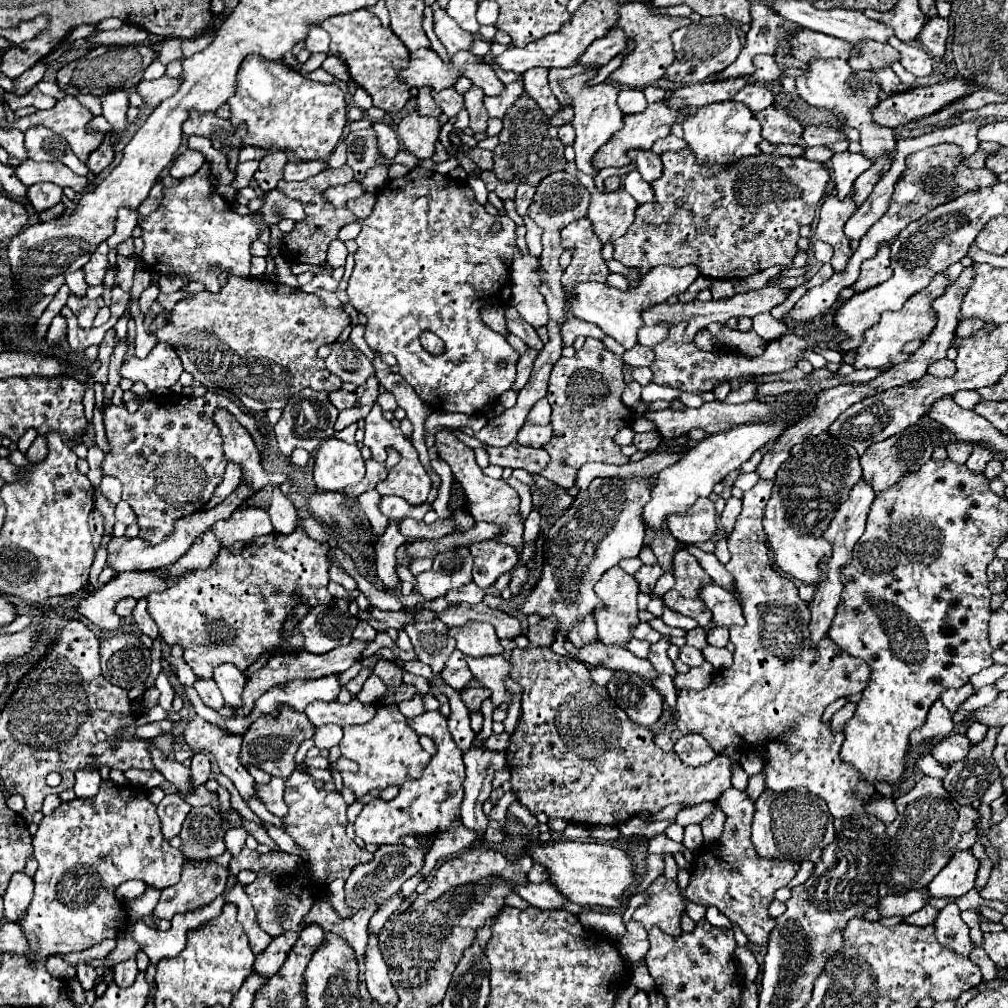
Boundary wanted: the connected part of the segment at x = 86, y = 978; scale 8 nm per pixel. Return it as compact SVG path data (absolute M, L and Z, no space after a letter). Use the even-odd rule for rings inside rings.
M78 963L78 965L76 965L76 977L80 979L80 983L82 983L84 989L90 989L90 987L94 987L96 971L94 971L94 967L90 967L88 963Z

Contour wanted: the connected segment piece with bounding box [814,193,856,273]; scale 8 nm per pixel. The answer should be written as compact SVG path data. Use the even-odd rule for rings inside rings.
M836 193L828 195L820 209L820 219L818 219L814 235L816 235L816 239L832 245L834 255L832 255L830 263L834 267L834 273L842 271L852 255L850 239L844 235L842 227L854 211L856 211L856 207L854 207L854 201L850 199L850 195L844 201L840 201L840 199L836 199Z

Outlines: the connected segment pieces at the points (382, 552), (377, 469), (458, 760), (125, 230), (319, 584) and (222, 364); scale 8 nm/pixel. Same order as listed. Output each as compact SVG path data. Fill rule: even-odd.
M390 521L386 533L376 541L376 571L382 579L384 589L396 589L398 587L398 575L396 575L396 549L406 543L406 537L400 535L398 523Z
M368 459L366 461L366 477L362 479L362 493L368 489L374 489L378 485L378 481L382 481L384 477L386 477L384 463L378 463L376 459Z
M426 711L414 719L410 725L416 733L428 735L436 743L436 755L430 763L420 770L418 778L408 779L400 787L400 793L390 801L372 799L364 805L362 813L358 815L354 829L356 835L364 839L364 843L374 845L398 845L406 835L422 835L422 837L436 837L448 831L454 821L460 821L460 805L464 799L464 761L460 747L452 741L446 725L448 717L440 711Z
M122 209L118 211L118 223L116 223L116 231L106 239L106 243L110 247L116 247L118 243L126 241L128 237L132 237L132 229L138 225L138 219L140 219L140 213L134 211L134 209Z
M298 517L296 529L290 535L266 535L258 543L242 549L238 555L230 553L226 547L214 559L214 567L210 571L192 571L186 579L180 579L174 587L162 593L148 595L148 613L158 625L162 639L168 645L182 645L184 659L198 675L198 679L212 679L212 671L222 663L232 663L240 671L244 671L250 663L258 659L258 655L266 651L274 651L280 645L280 651L296 651L302 649L302 635L294 629L290 643L280 643L280 629L286 617L292 613L292 607L300 601L308 601L310 607L320 603L330 603L332 595L328 593L328 569L330 569L330 545L314 541L302 529L302 519ZM292 593L298 593L300 599L292 599Z
M230 277L226 287L218 293L206 289L178 301L170 311L166 325L156 329L154 335L174 347L184 369L194 375L196 383L226 389L252 411L268 411L284 409L288 399L306 387L316 391L340 389L342 381L326 369L326 363L316 355L316 349L324 343L332 343L348 325L350 317L344 309L322 307L314 293L304 293L302 289L292 289L278 281Z

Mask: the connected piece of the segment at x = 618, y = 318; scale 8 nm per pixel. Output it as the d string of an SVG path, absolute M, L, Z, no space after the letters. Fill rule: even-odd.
M660 265L660 267L652 267L642 277L638 287L626 289L626 291L618 291L618 289L614 289L610 285L602 285L602 283L580 283L574 291L574 299L568 299L566 311L578 319L596 323L608 337L614 337L624 349L632 349L638 343L636 333L644 325L642 313L646 309L650 309L652 305L666 301L668 297L684 293L698 276L699 270L692 265L686 265L686 267Z

